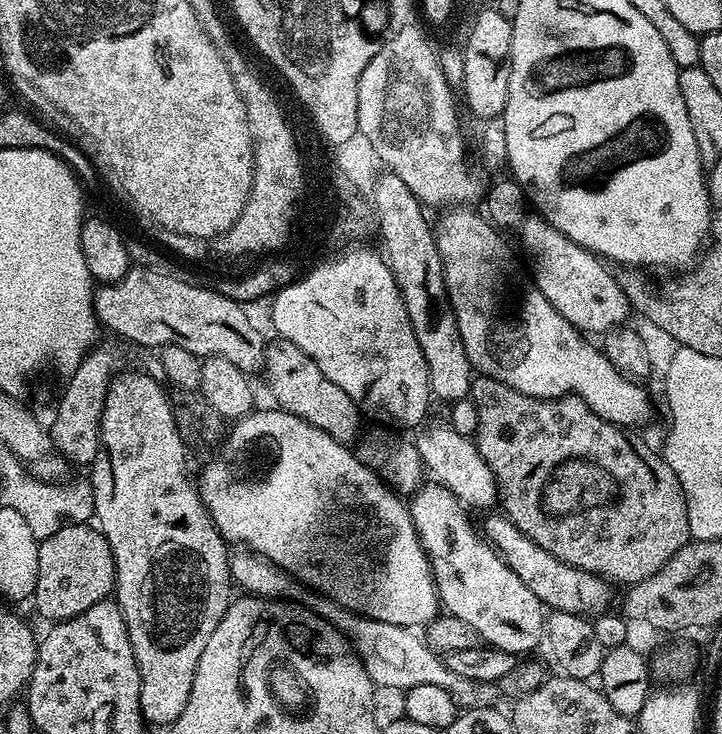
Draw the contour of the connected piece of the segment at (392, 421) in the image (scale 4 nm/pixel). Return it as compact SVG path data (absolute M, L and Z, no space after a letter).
M352 246L341 251L341 256L317 266L313 272L301 275L290 286L271 297L272 328L280 340L288 340L302 350L334 382L342 386L346 394L360 408L361 413L373 416L373 421L384 426L416 424L428 416L428 371L426 358L422 358L422 346L410 326L410 314L406 314L406 302L398 290L398 282L388 268L388 261L379 251Z

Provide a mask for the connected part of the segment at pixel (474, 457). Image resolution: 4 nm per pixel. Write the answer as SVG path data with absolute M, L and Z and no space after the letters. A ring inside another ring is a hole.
M433 423L431 427L414 436L416 449L422 458L427 475L435 483L450 490L450 494L457 496L460 503L469 509L495 509L492 507L497 507L498 504L496 479L490 466L486 466L486 458L482 458L482 454L477 450L475 439L472 436L458 434L458 430L454 430L448 424Z

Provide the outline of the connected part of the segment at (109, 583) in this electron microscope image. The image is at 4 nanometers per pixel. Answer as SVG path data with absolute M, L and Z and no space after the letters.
M91 523L72 524L39 541L36 608L48 622L69 620L82 610L109 599L116 586L116 567L110 542Z

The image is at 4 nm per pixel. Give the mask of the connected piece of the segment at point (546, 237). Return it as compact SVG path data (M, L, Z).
M539 214L525 215L518 227L520 244L532 267L531 283L579 332L607 334L630 316L630 305L613 269L595 252L578 246Z

